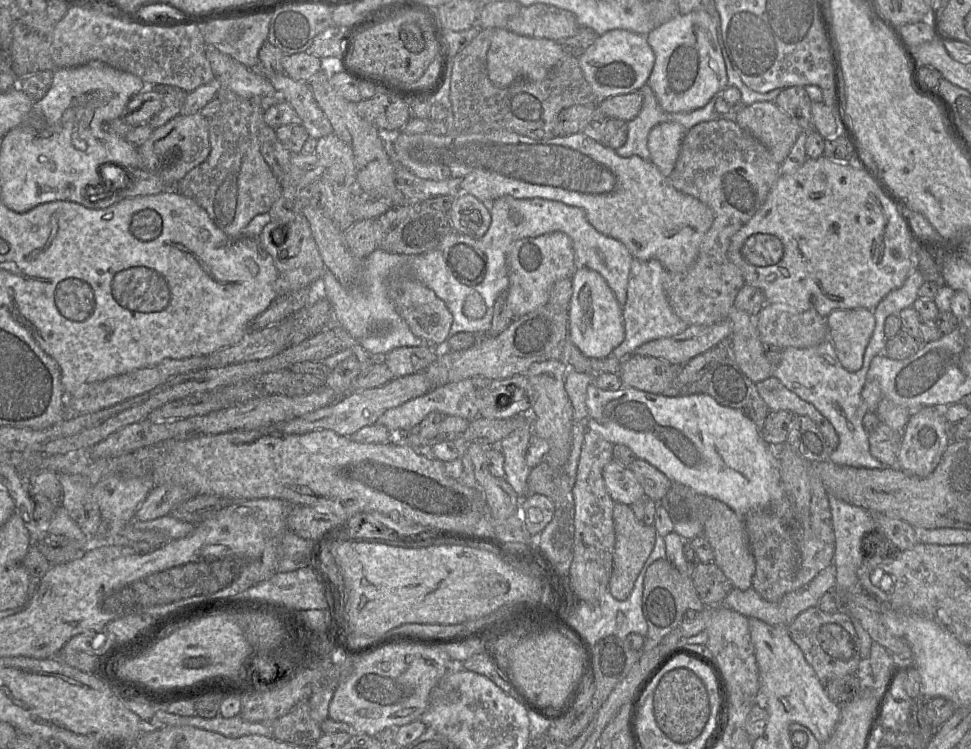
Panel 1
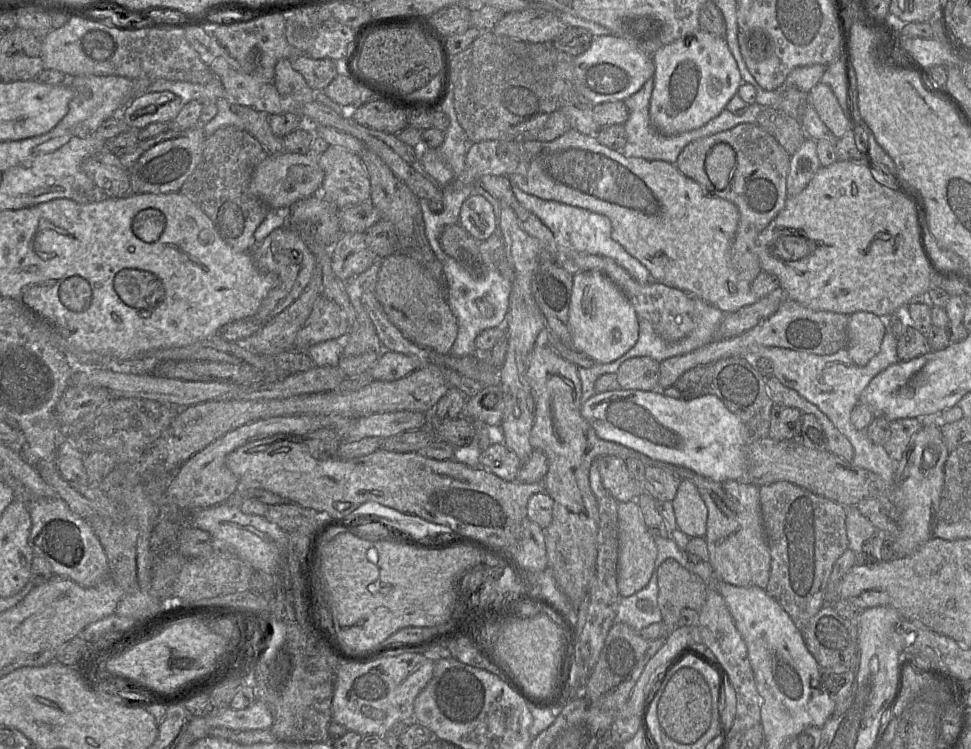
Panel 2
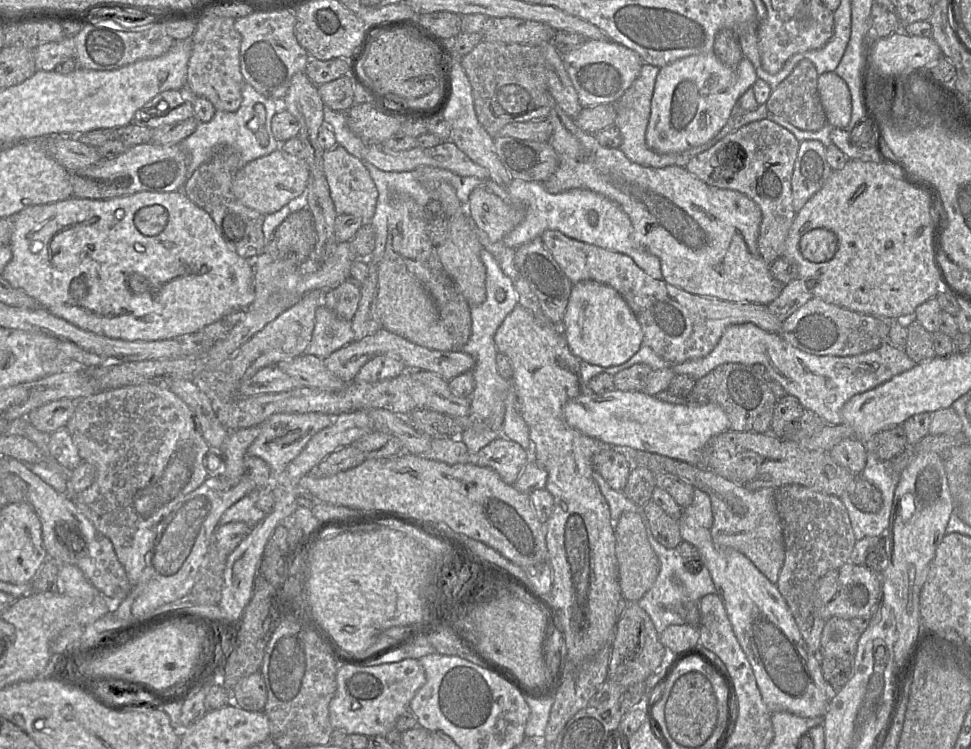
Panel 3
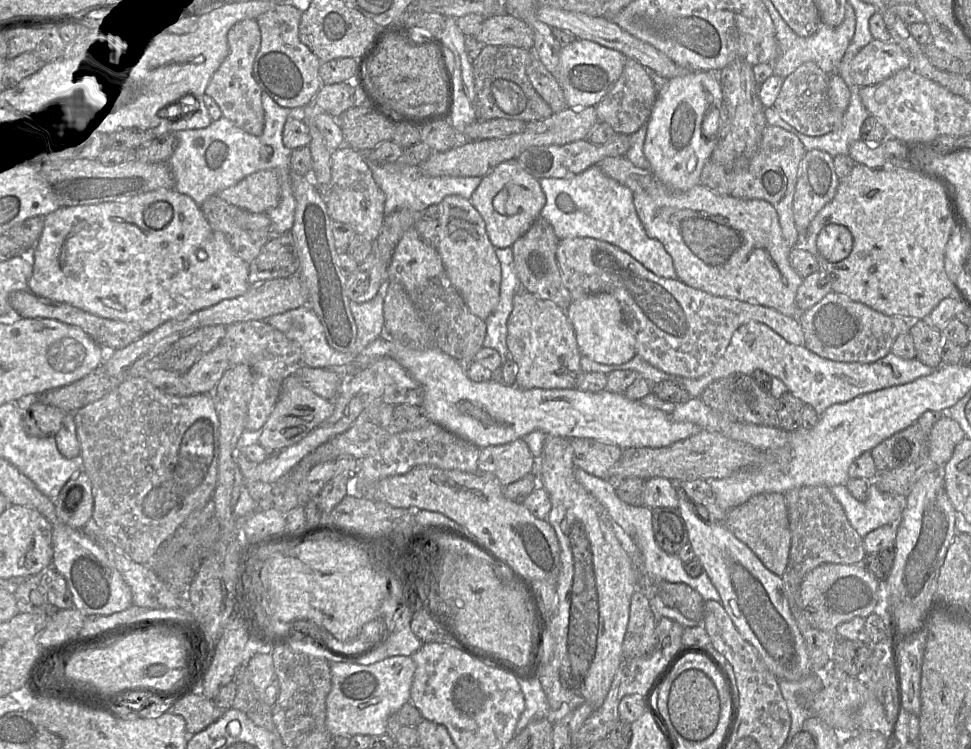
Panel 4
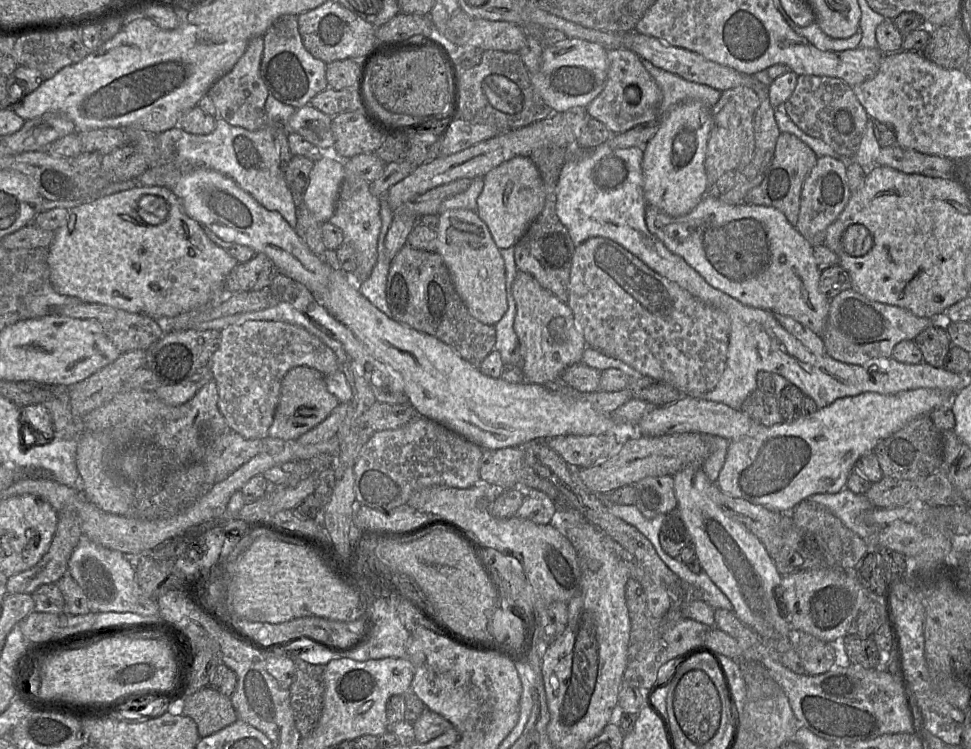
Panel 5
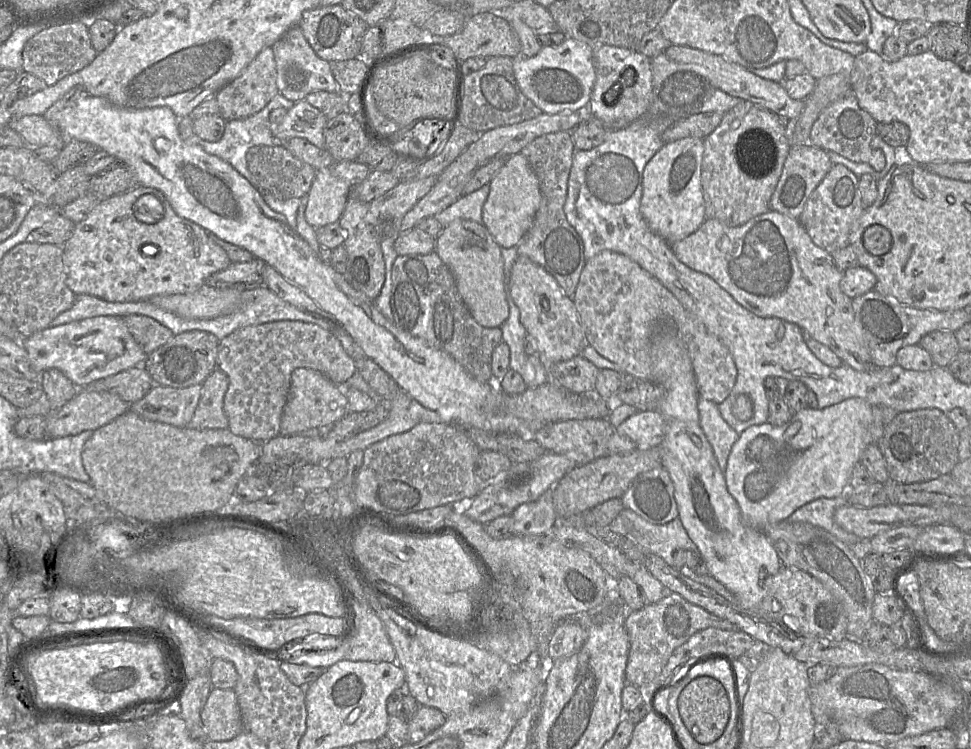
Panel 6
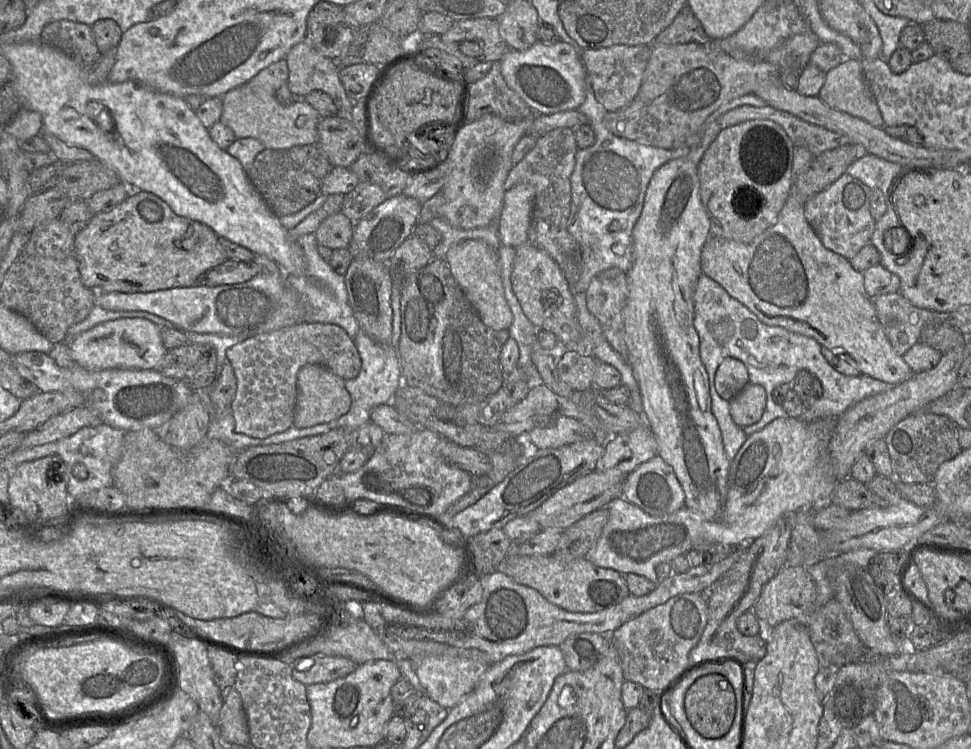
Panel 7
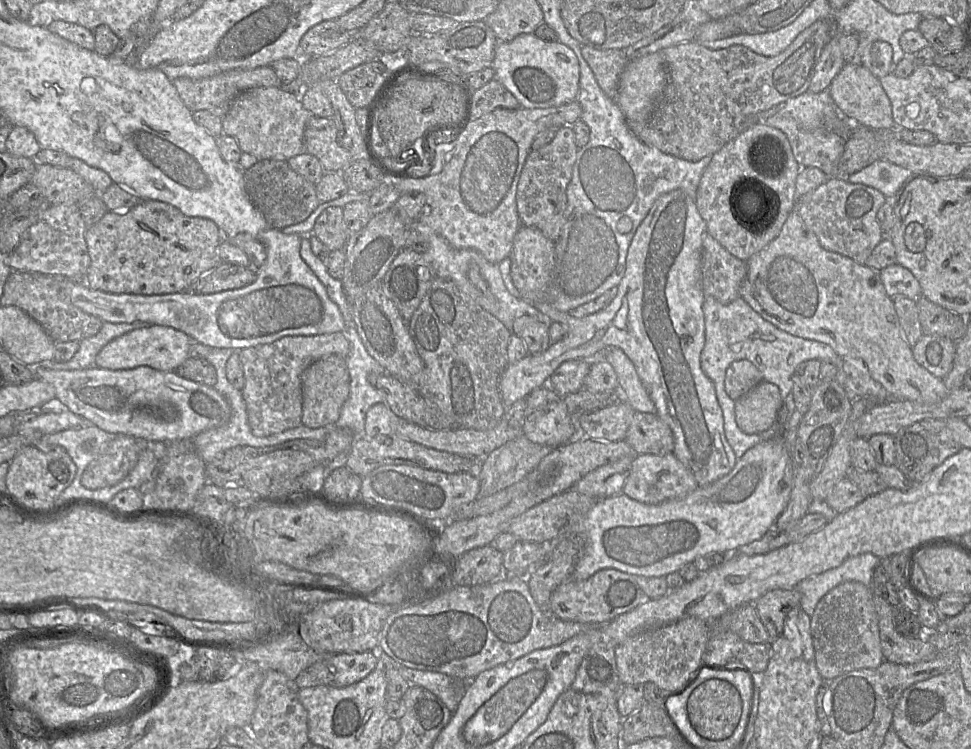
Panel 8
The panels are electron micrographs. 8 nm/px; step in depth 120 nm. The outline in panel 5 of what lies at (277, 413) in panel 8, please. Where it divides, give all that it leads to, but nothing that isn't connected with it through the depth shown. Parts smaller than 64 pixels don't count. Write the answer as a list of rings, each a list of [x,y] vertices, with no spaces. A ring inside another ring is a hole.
[[[248,321],[225,328],[221,332],[219,347],[212,357],[211,369],[219,393],[219,410],[226,420],[228,430],[246,439],[267,438],[280,400],[282,380],[291,369],[299,366],[315,369],[324,376],[342,370],[333,350],[302,327],[284,322]]]

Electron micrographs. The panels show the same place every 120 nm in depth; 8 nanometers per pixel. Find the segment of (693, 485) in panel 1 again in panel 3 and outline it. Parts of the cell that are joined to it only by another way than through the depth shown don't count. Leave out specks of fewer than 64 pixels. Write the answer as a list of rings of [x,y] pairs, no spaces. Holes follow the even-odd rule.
[[[612,390],[597,395],[586,392],[564,408],[566,423],[606,446],[627,446],[694,466],[701,465],[702,451],[716,435],[730,430],[725,411],[717,404],[670,404],[644,392]]]

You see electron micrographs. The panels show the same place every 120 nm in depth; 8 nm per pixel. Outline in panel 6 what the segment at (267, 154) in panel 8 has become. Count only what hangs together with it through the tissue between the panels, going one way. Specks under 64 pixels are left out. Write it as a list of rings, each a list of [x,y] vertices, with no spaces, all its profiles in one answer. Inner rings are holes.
[[[304,99],[296,102],[279,124],[270,125],[270,131],[279,143],[304,138],[316,147],[325,149],[324,128],[327,121],[319,109]]]

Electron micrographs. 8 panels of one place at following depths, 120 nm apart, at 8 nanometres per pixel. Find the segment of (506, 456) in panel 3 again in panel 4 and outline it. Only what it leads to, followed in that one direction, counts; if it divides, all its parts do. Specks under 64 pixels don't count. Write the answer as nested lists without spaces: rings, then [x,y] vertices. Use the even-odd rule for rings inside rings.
[[[522,439],[502,445],[481,448],[477,464],[478,470],[493,473],[503,487],[508,486],[525,476],[535,476],[536,471],[536,459]]]

